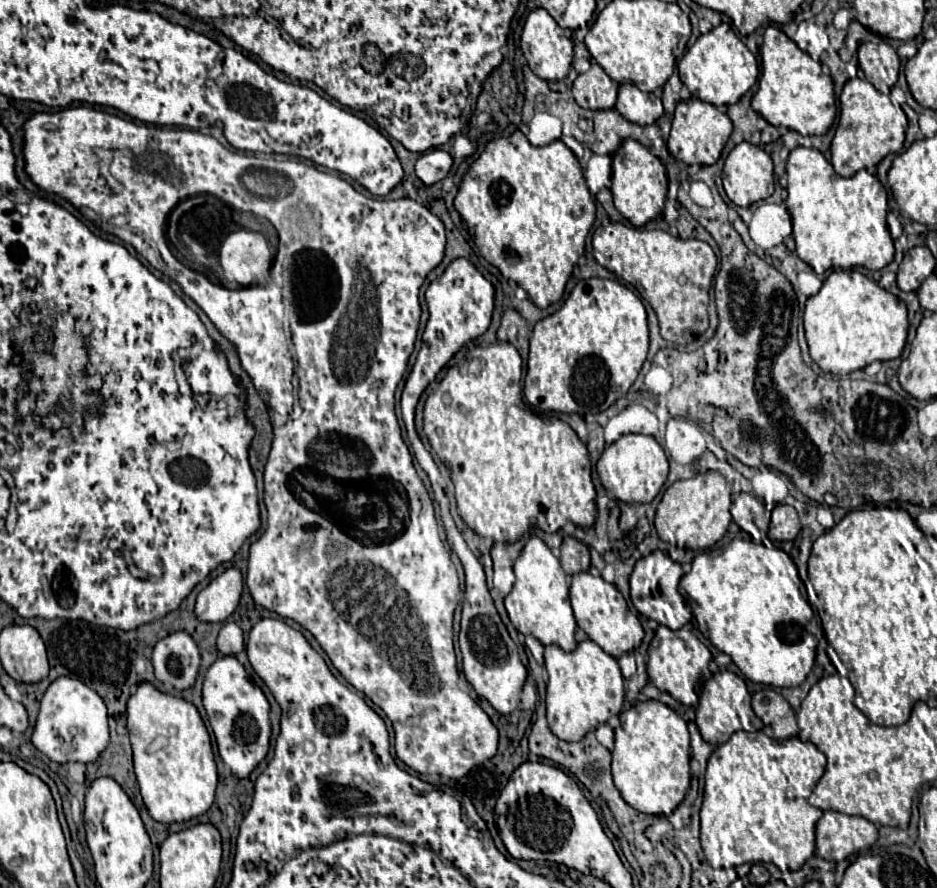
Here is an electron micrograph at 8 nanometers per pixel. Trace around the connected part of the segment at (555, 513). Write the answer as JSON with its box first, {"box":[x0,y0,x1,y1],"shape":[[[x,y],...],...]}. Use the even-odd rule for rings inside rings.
{"box":[423,342,597,542],"shape":[[[495,342],[495,344],[489,344],[489,346],[475,346],[475,348],[467,350],[463,360],[459,360],[455,366],[451,366],[447,370],[445,378],[439,382],[439,386],[425,400],[423,430],[425,430],[427,440],[431,442],[431,448],[437,452],[439,460],[449,470],[449,476],[455,484],[455,500],[457,500],[459,514],[465,520],[465,524],[469,528],[473,528],[479,536],[493,538],[493,540],[499,540],[499,542],[515,542],[525,532],[529,532],[529,528],[533,528],[533,526],[541,528],[545,532],[551,532],[551,534],[557,532],[559,528],[563,528],[565,522],[573,522],[575,526],[589,528],[589,526],[593,526],[593,522],[597,518],[597,506],[595,506],[595,488],[593,488],[593,482],[591,482],[591,462],[589,462],[587,448],[579,440],[577,432],[567,422],[563,422],[559,418],[543,420],[541,416],[533,414],[531,408],[523,402],[523,390],[521,390],[519,380],[521,380],[521,356],[515,350],[515,346],[511,346],[509,342]]]}

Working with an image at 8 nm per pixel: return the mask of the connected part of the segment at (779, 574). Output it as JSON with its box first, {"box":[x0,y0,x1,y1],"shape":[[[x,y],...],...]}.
{"box":[679,533,817,686],"shape":[[[768,533],[761,541],[752,537],[750,541],[742,538],[731,540],[727,546],[711,548],[695,556],[691,572],[685,574],[679,582],[683,598],[689,602],[693,616],[699,624],[699,630],[713,646],[725,652],[745,678],[757,684],[769,686],[799,686],[815,662],[817,638],[811,632],[813,610],[809,602],[801,596],[797,567],[791,557],[775,546],[768,538]]]}

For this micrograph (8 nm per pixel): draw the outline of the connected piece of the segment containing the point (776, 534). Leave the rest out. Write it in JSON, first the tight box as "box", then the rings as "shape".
{"box":[769,504,801,542],"shape":[[[779,504],[773,508],[771,526],[769,526],[769,538],[773,542],[793,540],[799,534],[799,530],[801,530],[801,524],[799,524],[799,516],[793,506]]]}

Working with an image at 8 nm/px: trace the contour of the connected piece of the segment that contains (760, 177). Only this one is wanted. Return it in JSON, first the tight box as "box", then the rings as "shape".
{"box":[723,142,775,208],"shape":[[[741,142],[737,144],[727,160],[725,160],[725,166],[723,166],[723,186],[725,186],[725,192],[729,196],[729,200],[737,206],[743,206],[743,208],[749,208],[753,202],[759,202],[759,200],[765,200],[773,194],[773,188],[775,188],[775,176],[773,176],[773,162],[771,162],[771,156],[751,144],[751,142]]]}

